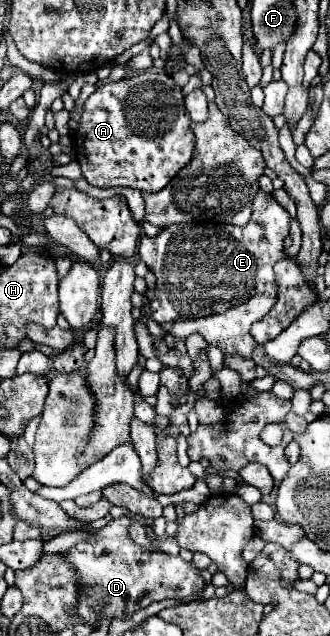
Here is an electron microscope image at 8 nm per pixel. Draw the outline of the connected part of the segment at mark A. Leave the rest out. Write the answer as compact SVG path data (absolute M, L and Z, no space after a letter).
M145 70L131 78L123 78L119 82L95 90L83 106L75 140L77 140L75 160L83 170L83 178L91 186L99 186L99 188L127 186L143 192L163 190L163 186L167 186L167 182L175 178L175 174L183 166L187 166L187 162L191 162L195 150L191 118L187 114L181 88L165 72L151 72L151 70Z

